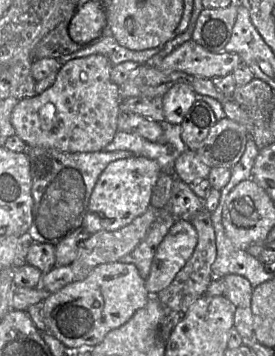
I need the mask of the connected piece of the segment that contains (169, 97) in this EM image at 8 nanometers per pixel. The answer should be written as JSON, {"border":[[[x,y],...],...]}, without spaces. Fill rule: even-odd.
{"border":[[[178,82],[173,85],[162,97],[165,120],[172,124],[181,124],[197,100],[196,95],[188,83]]]}

